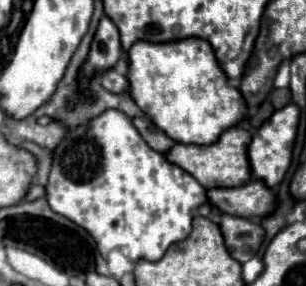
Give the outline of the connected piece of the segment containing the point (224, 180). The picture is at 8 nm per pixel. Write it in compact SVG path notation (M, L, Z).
M233 126L225 130L219 138L219 142L209 144L209 146L197 146L197 144L175 144L167 158L187 170L191 176L195 176L201 186L205 188L233 188L239 184L245 184L251 180L251 166L249 166L249 156L247 148L251 144L251 134L239 126Z

